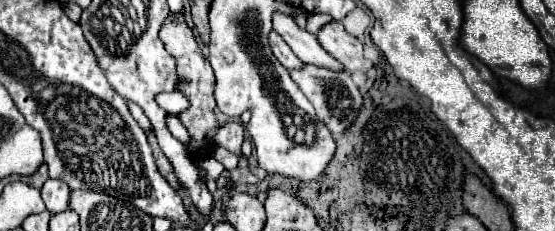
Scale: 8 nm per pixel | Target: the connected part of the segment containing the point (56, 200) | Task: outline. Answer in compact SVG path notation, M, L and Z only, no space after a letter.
M47 180L41 188L41 196L43 196L43 202L47 206L47 210L51 214L57 214L57 212L63 212L67 210L69 206L69 186L61 180Z

